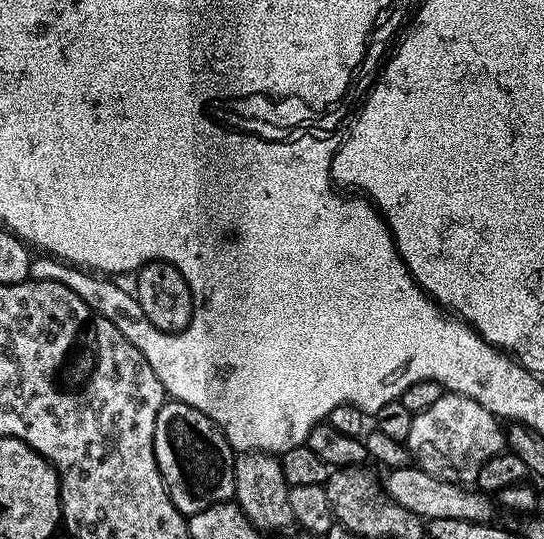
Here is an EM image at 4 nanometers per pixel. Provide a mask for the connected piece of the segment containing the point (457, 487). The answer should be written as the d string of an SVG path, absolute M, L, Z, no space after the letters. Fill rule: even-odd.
M417 465L395 467L384 475L384 490L396 505L416 513L422 520L439 519L440 517L456 517L473 523L489 523L495 517L494 507L489 494L460 483L449 483L435 475L429 475ZM386 475L386 479L385 479ZM490 499L491 503L490 504Z

